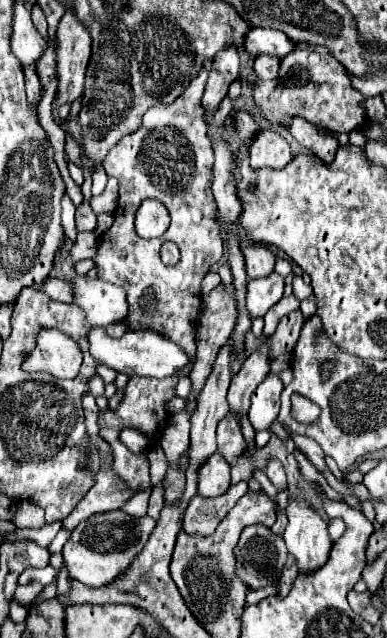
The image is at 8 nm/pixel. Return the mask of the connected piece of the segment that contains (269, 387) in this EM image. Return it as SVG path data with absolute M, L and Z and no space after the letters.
M268 374L264 378L264 382L252 394L252 406L248 412L248 420L256 432L268 430L272 426L272 422L276 420L276 416L280 412L282 388L284 386L282 386L278 374Z

